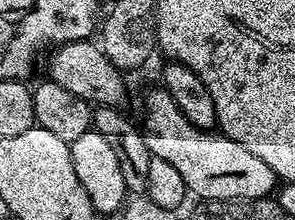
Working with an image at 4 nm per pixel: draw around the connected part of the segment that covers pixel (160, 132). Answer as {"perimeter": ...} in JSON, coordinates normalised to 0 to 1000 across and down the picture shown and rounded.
{"perimeter":[[[553,405],[492,450],[485,609],[508,709],[569,732],[620,805],[631,873],[654,868],[681,914],[715,905],[905,905],[942,864],[946,818],[919,750],[844,691],[810,641],[722,595],[681,595],[607,514],[593,459]]]}

